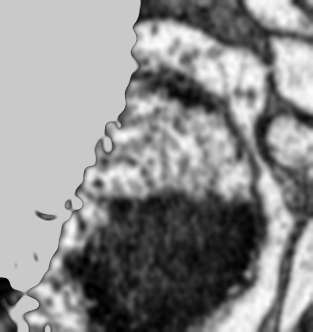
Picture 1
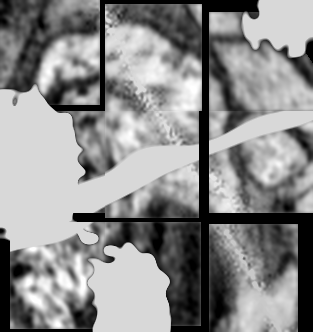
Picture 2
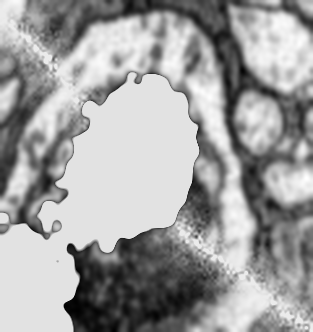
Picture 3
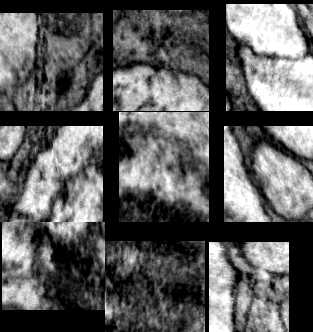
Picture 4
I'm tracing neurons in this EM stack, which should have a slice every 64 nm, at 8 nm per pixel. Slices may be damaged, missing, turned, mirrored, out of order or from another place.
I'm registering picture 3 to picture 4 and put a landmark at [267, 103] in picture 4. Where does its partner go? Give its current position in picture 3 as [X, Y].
[246, 53]

